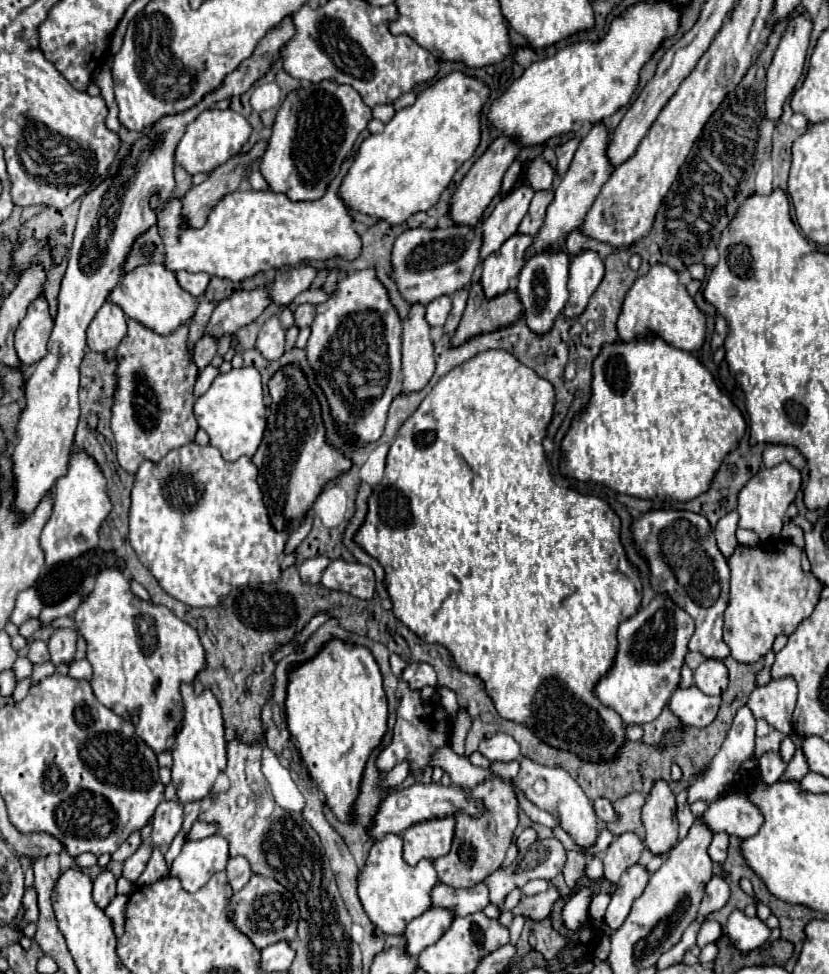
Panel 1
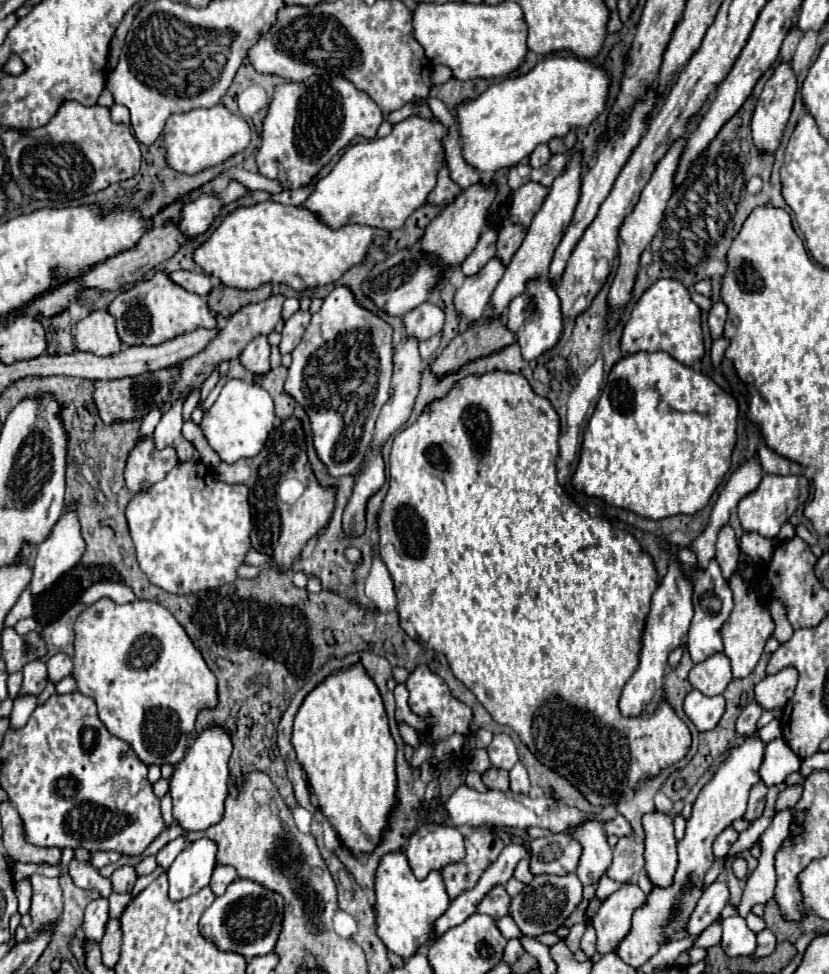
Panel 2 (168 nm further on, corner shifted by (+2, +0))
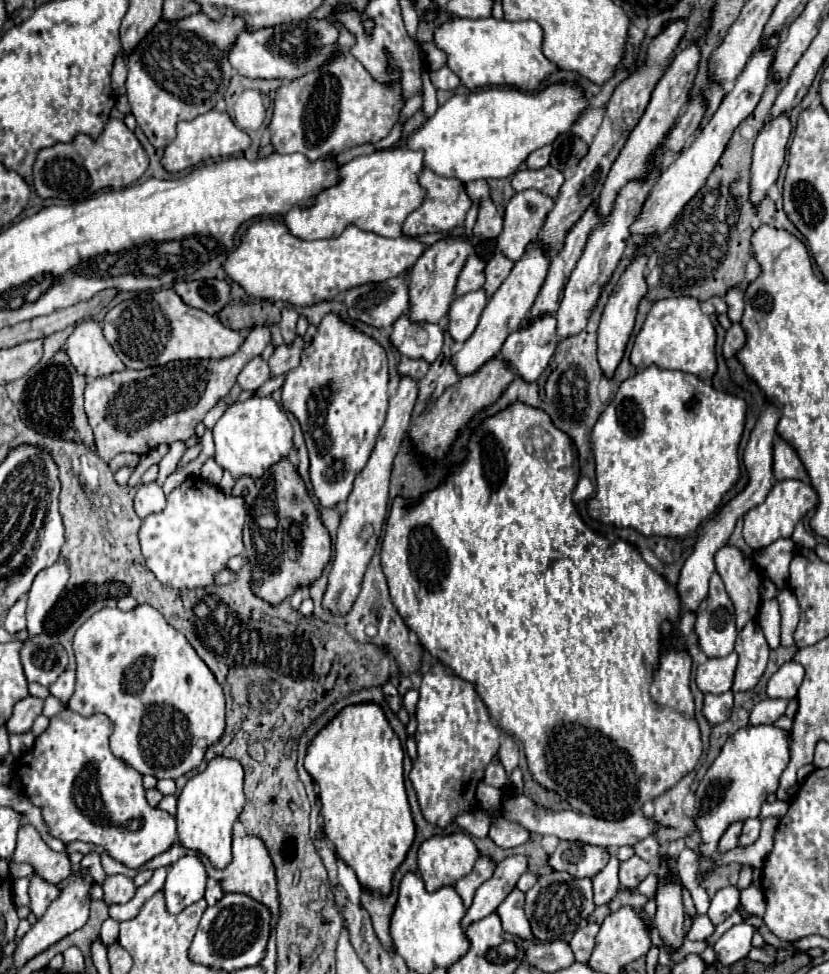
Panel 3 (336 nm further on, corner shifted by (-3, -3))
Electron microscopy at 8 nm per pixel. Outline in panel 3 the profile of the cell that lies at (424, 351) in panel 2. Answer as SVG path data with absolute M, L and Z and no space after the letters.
M410 358L410 360L406 360L406 362L402 362L400 366L398 366L398 372L404 376L404 374L408 374L408 376L412 376L414 380L422 380L424 376L426 376L426 372L428 372L428 362L426 360L422 360L422 358Z

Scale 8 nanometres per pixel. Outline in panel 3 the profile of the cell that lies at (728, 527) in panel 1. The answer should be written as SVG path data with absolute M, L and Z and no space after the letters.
M724 546L716 552L716 572L722 576L722 582L726 586L728 596L734 602L736 608L736 626L738 630L742 630L746 626L746 622L750 622L760 606L760 594L758 594L758 586L760 586L760 572L756 568L756 564L752 560L746 560L744 554L734 548L734 546Z

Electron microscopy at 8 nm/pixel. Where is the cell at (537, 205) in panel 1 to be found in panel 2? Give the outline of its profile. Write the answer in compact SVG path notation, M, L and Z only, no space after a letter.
M503 223L501 231L499 231L499 239L497 239L497 251L495 251L495 257L503 263L503 265L509 265L513 253L519 249L519 245L523 243L523 237L525 237L525 229L521 225L515 225L515 223Z

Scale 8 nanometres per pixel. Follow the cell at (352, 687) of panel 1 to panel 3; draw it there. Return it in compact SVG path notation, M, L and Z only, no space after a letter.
M360 702L344 706L310 742L304 756L304 768L320 788L324 834L332 840L336 854L354 868L360 884L372 892L388 894L394 870L406 858L408 848L414 842L414 822L410 804L406 798L404 776L402 776L402 746L388 724L384 710L376 702Z

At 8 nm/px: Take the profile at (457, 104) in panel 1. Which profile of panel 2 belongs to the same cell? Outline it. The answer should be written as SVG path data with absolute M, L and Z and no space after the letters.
M409 117L395 123L387 137L351 147L339 163L315 183L311 195L299 207L309 209L331 229L349 223L387 231L401 229L405 219L425 203L435 187L437 171L445 159L441 145L445 133L447 129L437 119L425 121L421 117Z

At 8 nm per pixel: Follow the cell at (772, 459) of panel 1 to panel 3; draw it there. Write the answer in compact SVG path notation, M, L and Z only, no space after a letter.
M774 440L774 476L776 480L786 480L786 478L806 478L806 470L798 458L798 454L782 440Z

